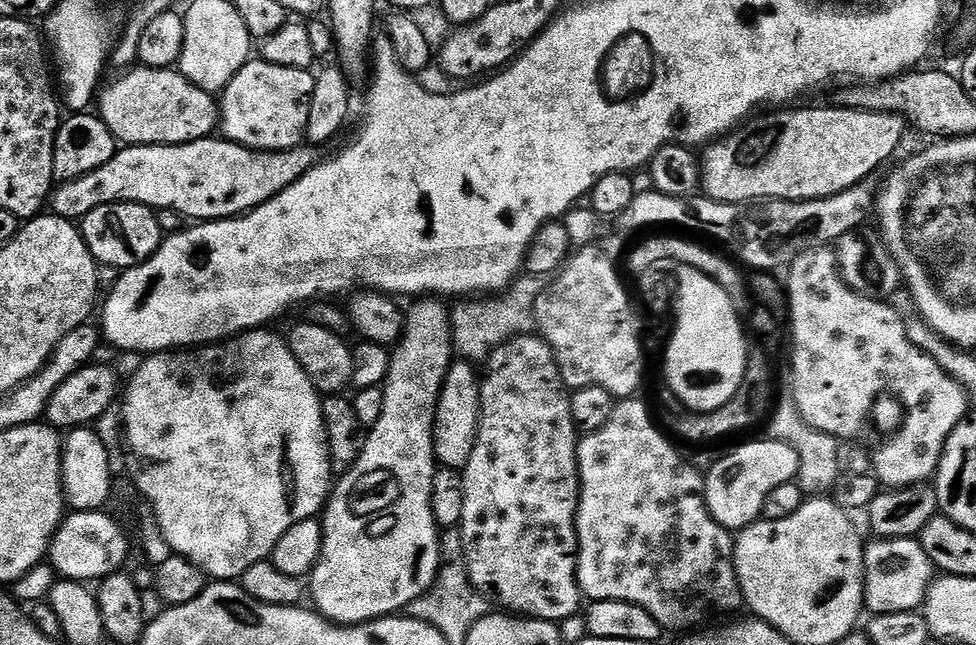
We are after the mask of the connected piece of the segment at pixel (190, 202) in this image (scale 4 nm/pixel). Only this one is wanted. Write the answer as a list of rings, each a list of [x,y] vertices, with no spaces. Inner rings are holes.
[[[205,138],[189,144],[130,144],[117,150],[106,166],[98,166],[98,170],[86,174],[86,208],[98,210],[98,206],[107,204],[141,204],[153,210],[169,208],[180,216],[189,216],[192,222],[231,220],[286,190],[286,186],[320,163],[320,152],[316,146],[291,148],[289,152],[255,152],[223,138]]]

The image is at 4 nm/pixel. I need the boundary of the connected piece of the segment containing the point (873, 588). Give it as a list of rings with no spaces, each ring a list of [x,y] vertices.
[[[873,539],[864,550],[864,606],[869,613],[898,614],[899,612],[914,612],[923,605],[928,597],[928,588],[934,579],[934,565],[926,550],[920,545],[919,539],[882,540]]]

